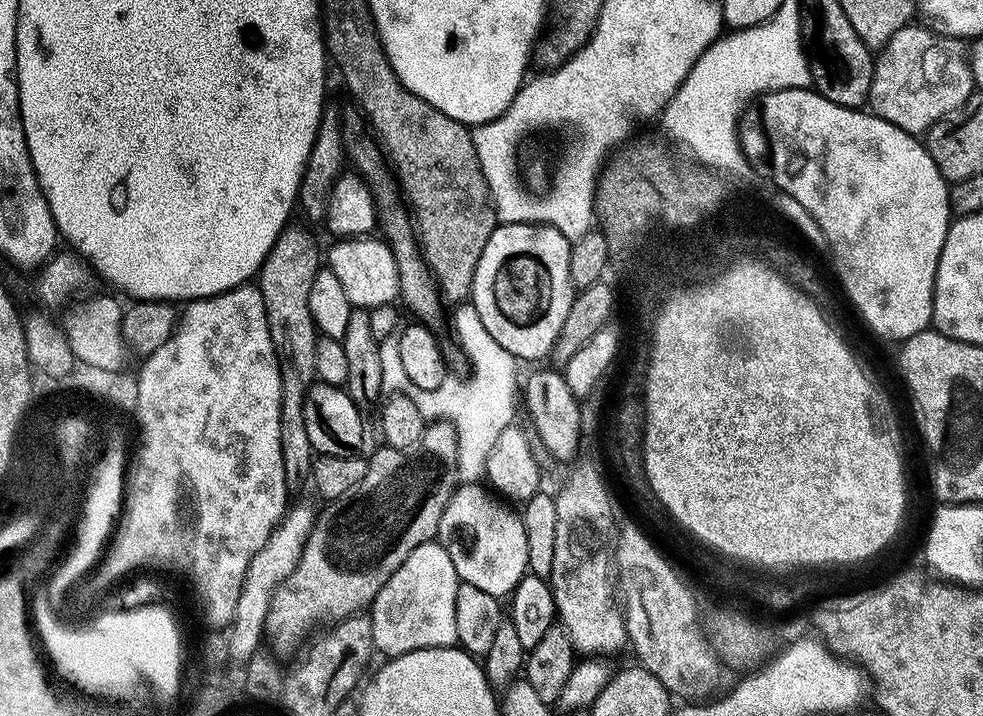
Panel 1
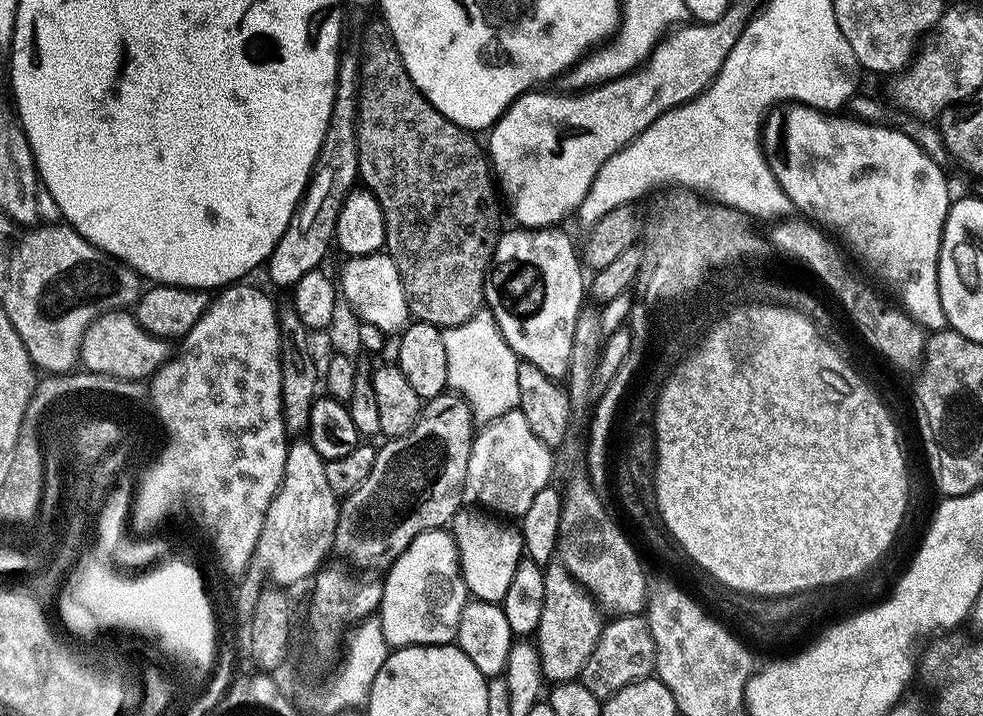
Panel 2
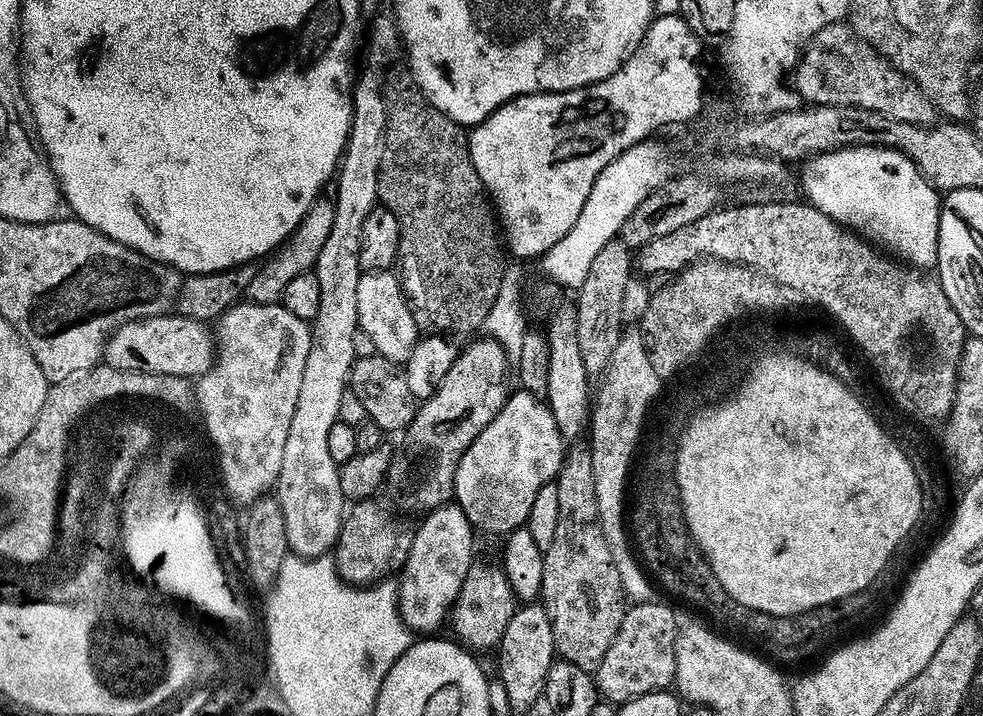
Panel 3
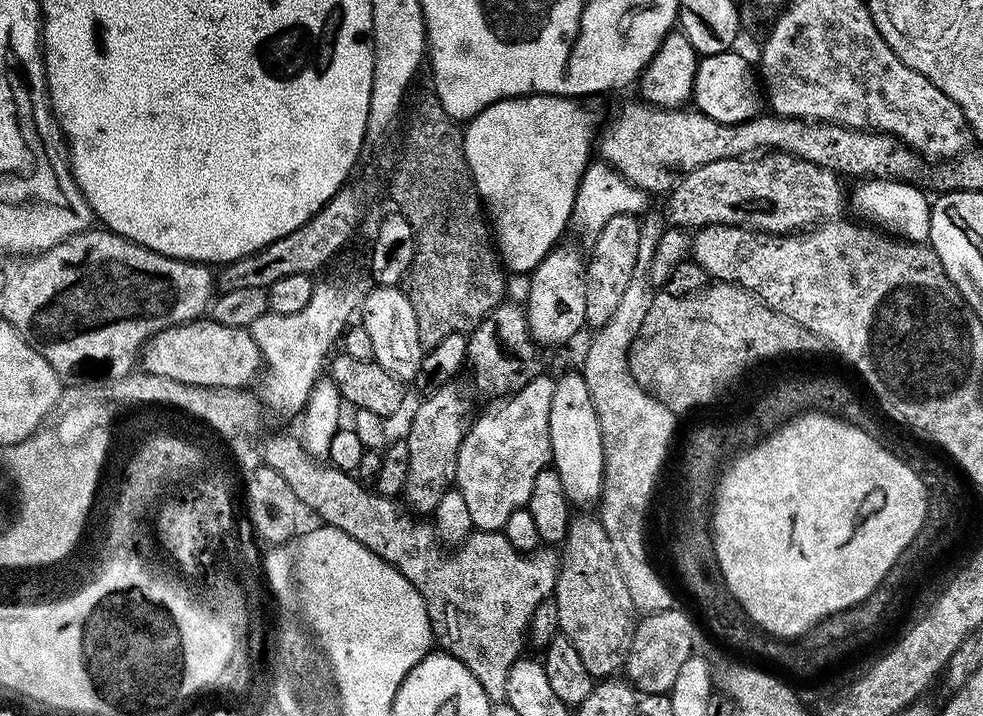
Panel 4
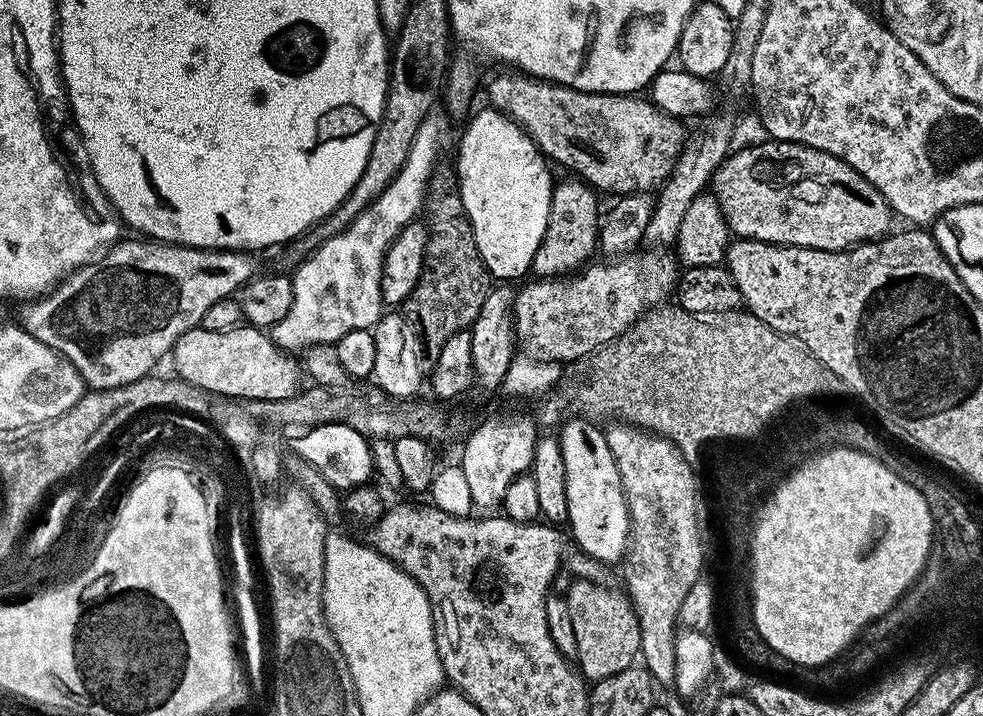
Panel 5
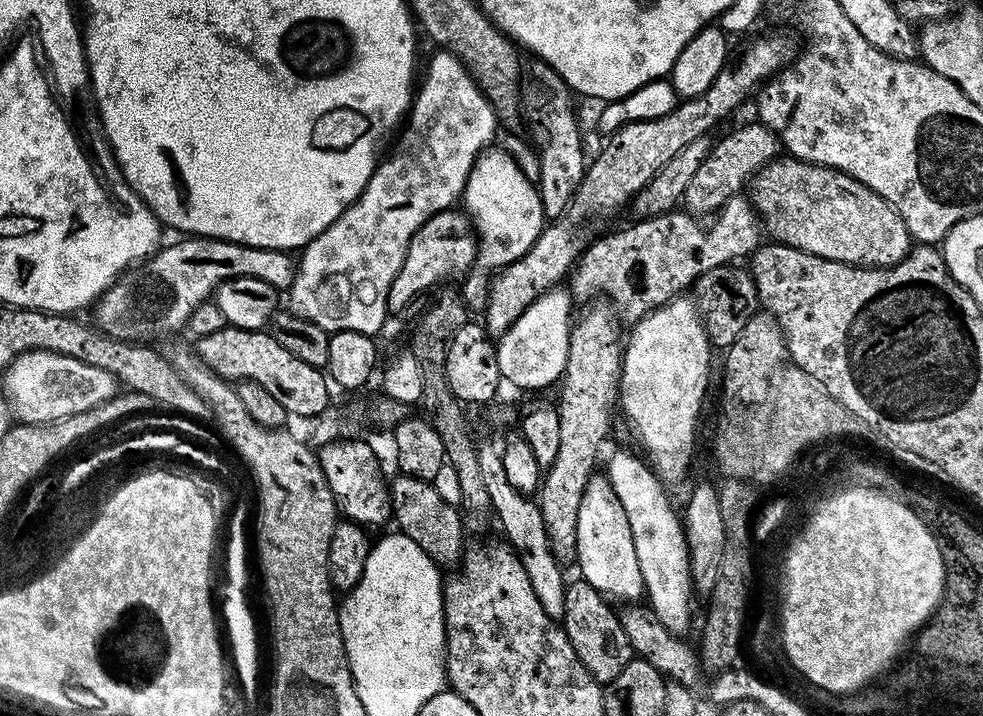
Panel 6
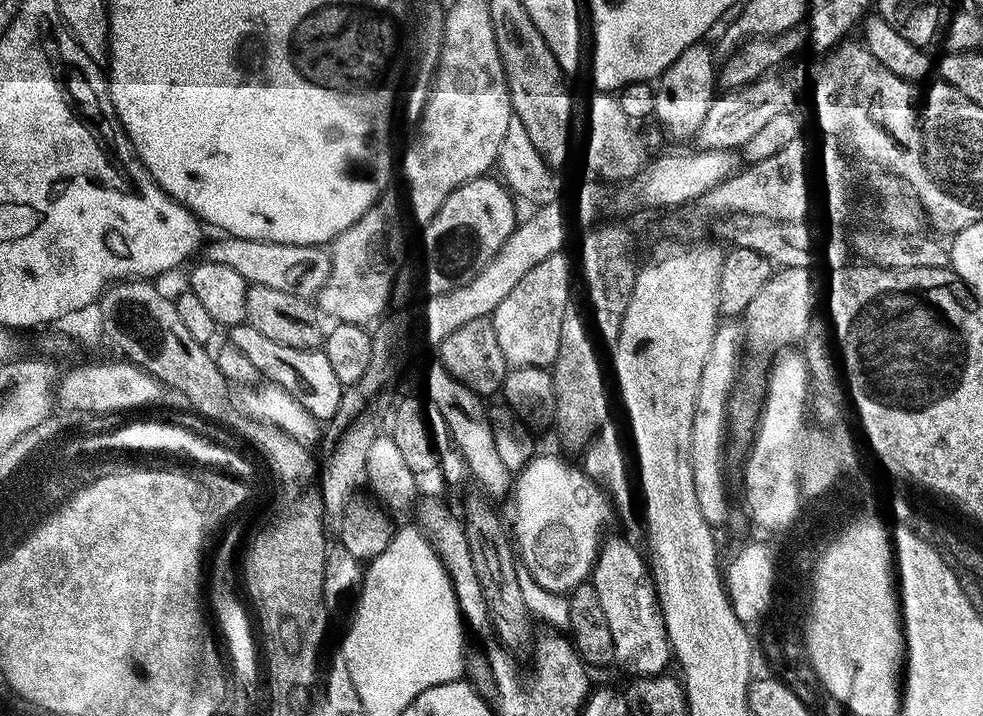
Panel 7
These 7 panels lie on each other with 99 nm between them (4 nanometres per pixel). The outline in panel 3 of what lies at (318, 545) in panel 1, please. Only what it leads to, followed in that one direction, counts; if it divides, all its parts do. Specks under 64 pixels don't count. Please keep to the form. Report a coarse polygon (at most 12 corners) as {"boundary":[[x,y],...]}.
{"boundary":[[497,339],[457,351],[393,451],[401,513],[453,499],[464,451],[508,401]]}

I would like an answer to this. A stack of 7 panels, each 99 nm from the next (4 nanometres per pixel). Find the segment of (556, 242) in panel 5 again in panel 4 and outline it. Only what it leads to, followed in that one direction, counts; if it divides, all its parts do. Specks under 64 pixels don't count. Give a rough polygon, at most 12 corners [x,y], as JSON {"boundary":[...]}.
{"boundary":[[557,246],[529,275],[537,345],[585,327],[586,260]]}

